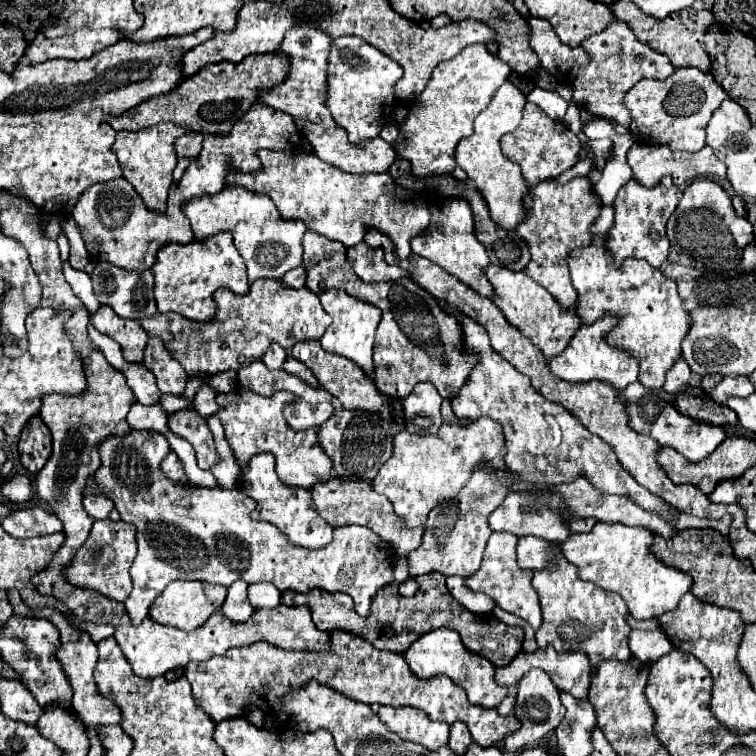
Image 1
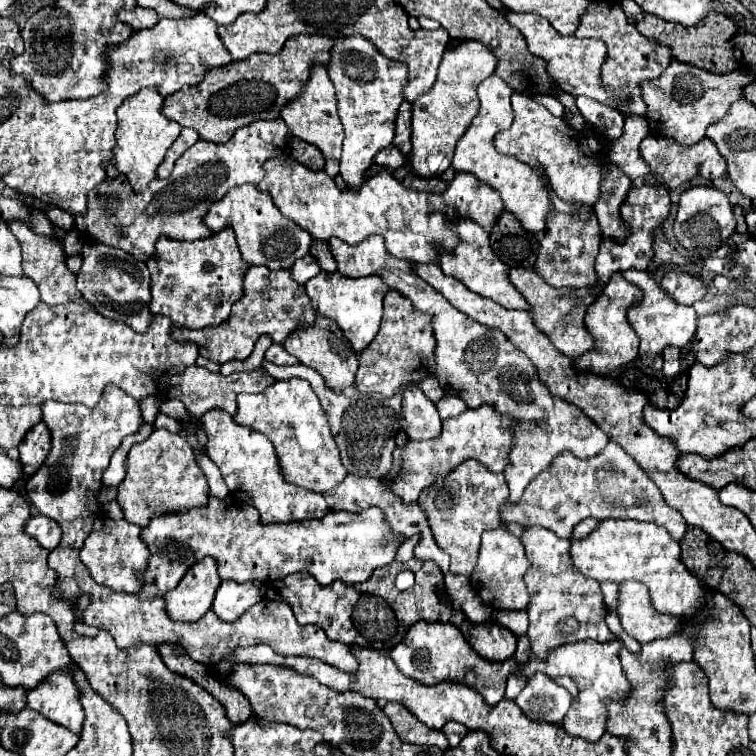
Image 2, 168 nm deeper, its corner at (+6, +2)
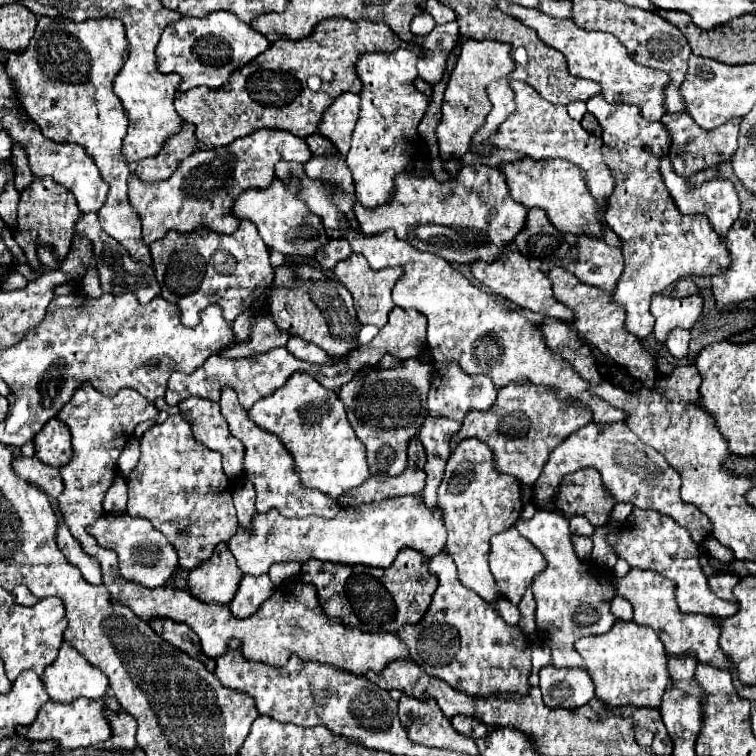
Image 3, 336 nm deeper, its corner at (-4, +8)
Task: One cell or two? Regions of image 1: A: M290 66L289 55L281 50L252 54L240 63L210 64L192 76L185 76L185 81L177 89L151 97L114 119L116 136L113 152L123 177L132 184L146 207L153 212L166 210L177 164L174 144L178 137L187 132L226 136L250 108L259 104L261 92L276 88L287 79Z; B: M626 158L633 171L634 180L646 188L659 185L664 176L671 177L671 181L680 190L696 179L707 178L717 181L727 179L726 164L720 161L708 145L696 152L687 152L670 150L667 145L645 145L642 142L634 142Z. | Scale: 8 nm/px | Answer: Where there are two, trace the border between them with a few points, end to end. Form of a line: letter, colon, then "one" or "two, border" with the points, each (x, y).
A: two, border (187, 131), (177, 124), (161, 121), (137, 130), (122, 129), (116, 132)
B: one

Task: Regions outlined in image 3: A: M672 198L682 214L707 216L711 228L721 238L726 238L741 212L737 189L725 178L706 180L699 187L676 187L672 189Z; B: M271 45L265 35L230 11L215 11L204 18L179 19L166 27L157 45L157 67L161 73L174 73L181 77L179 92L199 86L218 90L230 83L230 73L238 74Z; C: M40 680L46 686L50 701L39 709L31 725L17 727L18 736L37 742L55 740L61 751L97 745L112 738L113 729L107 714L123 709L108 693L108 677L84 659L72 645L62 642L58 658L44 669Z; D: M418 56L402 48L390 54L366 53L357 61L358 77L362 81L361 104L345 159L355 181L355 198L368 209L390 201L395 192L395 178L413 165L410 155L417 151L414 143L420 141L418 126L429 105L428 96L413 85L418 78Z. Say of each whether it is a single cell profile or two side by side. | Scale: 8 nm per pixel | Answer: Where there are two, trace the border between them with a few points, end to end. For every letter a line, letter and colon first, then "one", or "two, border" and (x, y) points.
A: one
B: one
C: two, border (107, 693), (95, 699), (78, 696), (68, 703), (50, 700)
D: one

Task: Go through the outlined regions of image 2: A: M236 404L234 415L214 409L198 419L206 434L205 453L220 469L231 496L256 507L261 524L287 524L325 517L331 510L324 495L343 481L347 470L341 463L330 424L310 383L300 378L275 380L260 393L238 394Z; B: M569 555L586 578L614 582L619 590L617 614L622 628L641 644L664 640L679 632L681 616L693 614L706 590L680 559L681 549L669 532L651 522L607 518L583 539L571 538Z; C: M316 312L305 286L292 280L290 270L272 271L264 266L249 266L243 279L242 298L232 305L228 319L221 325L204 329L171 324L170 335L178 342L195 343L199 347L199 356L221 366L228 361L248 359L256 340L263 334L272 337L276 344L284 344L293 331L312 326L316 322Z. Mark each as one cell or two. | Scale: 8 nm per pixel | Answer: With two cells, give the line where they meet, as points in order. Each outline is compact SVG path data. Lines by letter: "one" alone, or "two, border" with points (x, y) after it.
A: two, border (233, 415), (239, 424), (267, 438), (285, 480), (323, 495)
B: two, border (618, 587), (627, 580), (638, 581), (646, 588), (649, 601), (654, 609), (678, 617)
C: one

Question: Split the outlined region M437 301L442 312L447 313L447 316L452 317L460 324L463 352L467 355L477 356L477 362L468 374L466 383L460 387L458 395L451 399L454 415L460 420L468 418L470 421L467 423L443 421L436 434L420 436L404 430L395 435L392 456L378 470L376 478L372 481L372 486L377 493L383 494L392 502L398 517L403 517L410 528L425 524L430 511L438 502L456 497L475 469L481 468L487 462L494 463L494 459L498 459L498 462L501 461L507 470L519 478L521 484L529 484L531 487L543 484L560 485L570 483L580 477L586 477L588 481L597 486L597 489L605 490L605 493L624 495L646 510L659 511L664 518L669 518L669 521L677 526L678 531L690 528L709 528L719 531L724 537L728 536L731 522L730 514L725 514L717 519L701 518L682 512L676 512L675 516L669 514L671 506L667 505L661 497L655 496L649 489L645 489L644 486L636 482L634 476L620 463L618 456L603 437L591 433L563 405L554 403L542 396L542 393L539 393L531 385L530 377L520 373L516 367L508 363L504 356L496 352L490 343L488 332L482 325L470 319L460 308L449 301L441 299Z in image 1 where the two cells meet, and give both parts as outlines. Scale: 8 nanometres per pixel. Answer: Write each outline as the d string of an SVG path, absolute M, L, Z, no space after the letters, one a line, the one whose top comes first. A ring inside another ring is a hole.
M437 301L442 312L460 324L463 352L477 356L477 362L468 374L466 383L460 387L458 395L451 399L454 415L460 420L468 418L470 421L491 417L502 425L506 437L506 453L501 463L519 478L521 484L529 484L531 487L543 484L560 485L586 477L597 489L605 490L605 493L624 495L646 510L659 511L664 518L669 518L677 526L678 531L709 528L719 531L724 537L728 536L730 514L717 519L701 518L682 512L676 512L675 516L669 514L671 506L636 482L603 437L591 433L563 405L542 396L531 385L530 377L520 373L504 356L496 352L482 325L470 319L449 301Z
M480 417L478 420L471 420L467 423L443 421L436 434L424 436L413 435L413 433L404 430L395 435L392 456L378 470L376 478L372 481L372 486L377 493L383 494L392 502L398 517L403 517L410 528L416 528L425 524L434 505L444 501L444 499L456 497L475 469L481 468L487 462L494 463L494 459L498 459L498 462L502 461L505 453L506 437L503 427L491 417Z

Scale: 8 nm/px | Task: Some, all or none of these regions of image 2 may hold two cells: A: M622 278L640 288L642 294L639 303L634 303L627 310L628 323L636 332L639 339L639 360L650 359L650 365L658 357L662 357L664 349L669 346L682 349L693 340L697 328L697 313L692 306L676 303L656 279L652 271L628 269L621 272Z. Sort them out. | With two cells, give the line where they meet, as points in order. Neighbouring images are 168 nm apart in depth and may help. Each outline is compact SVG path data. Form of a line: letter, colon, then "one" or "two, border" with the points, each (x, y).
A: one

